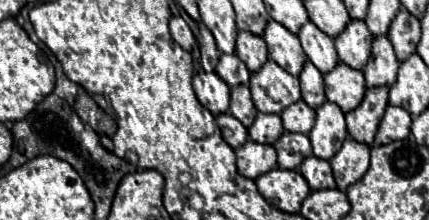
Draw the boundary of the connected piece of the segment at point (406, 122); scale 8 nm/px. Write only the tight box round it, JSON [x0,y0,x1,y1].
[376,106,410,144]

